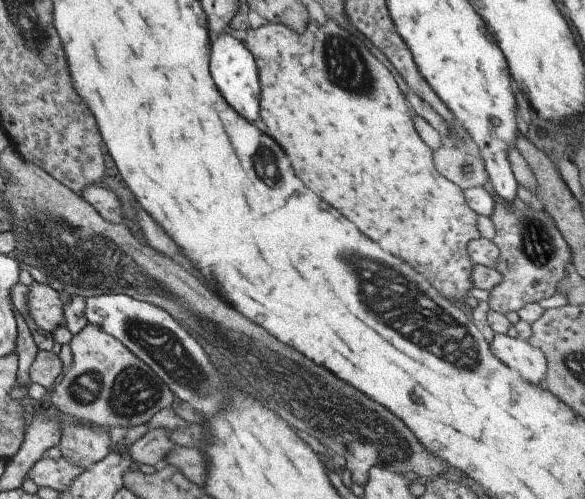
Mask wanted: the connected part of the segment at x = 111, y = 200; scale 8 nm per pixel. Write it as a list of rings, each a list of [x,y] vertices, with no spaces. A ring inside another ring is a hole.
[[[86,186],[81,195],[88,204],[91,204],[105,221],[121,224],[124,218],[123,206],[117,194],[101,186]]]

